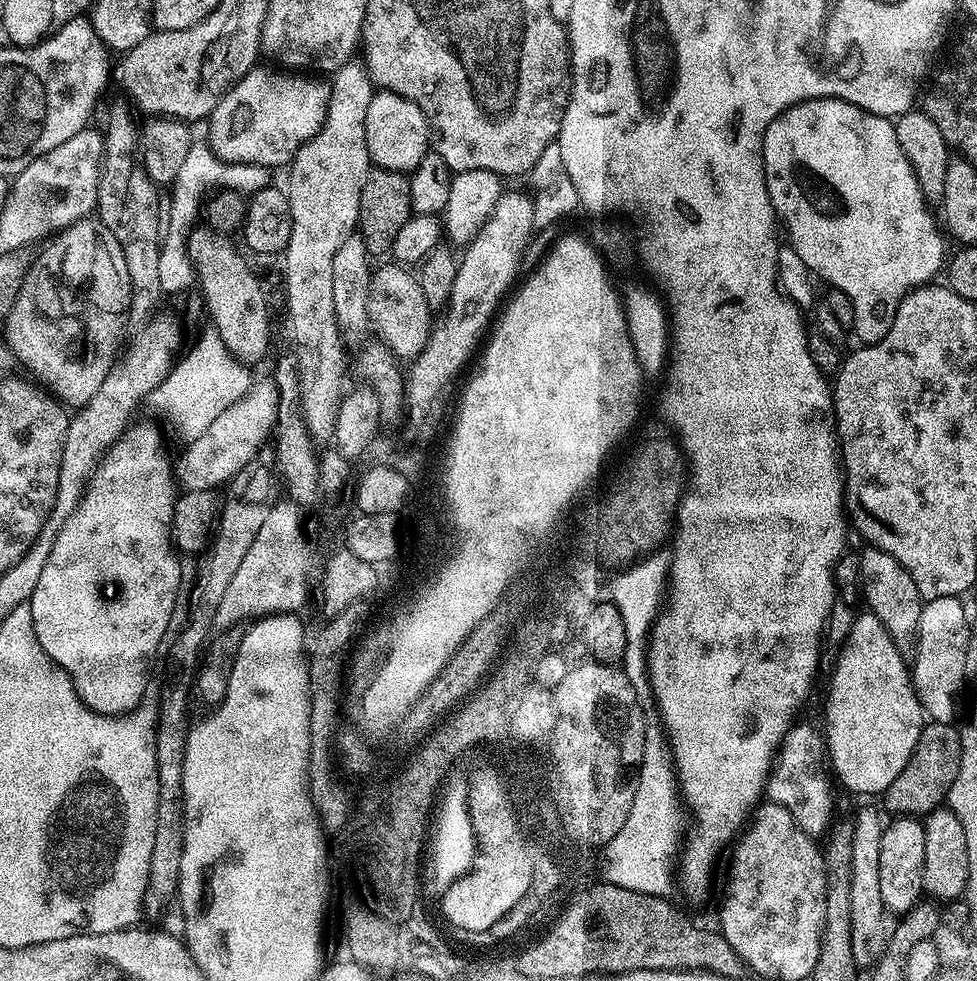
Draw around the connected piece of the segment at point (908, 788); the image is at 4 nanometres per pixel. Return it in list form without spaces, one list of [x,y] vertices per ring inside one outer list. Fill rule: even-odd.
[[[925,723],[918,734],[918,742],[914,746],[914,754],[910,754],[910,762],[890,782],[890,786],[882,794],[882,801],[897,817],[911,816],[923,818],[945,803],[948,791],[954,778],[958,776],[960,765],[960,733],[955,723]]]

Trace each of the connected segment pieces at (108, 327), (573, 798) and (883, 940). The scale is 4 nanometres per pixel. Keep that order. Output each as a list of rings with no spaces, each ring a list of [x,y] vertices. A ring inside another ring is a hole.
[[[98,218],[74,222],[55,233],[40,250],[36,257],[31,257],[12,309],[2,322],[2,340],[8,345],[9,353],[15,359],[16,356],[20,359],[21,366],[33,372],[28,374],[35,377],[57,400],[77,410],[98,393],[107,372],[121,355],[120,339],[124,336],[132,297],[130,274],[126,274],[126,258],[122,258],[118,238],[114,238],[114,234],[110,234],[110,230],[106,230]]]
[[[587,663],[569,667],[552,692],[556,721],[546,746],[555,752],[567,828],[581,844],[596,850],[607,846],[626,822],[626,814],[630,814],[646,725],[628,675],[610,664]]]
[[[864,808],[854,816],[854,866],[850,886],[850,918],[852,919],[852,941],[857,962],[879,960],[888,946],[890,935],[889,913],[882,902],[882,889],[878,883],[878,850],[882,850],[882,834],[885,825],[872,808]]]

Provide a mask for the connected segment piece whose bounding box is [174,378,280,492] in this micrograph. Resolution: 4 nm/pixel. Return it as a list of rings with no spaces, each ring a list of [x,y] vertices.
[[[253,379],[248,393],[238,398],[234,406],[222,410],[222,414],[218,414],[218,418],[214,418],[214,422],[210,422],[210,426],[206,426],[206,430],[198,434],[198,438],[190,441],[184,457],[175,461],[174,475],[177,481],[189,492],[206,488],[214,490],[218,488],[218,484],[227,485],[238,474],[238,470],[259,457],[256,455],[267,440],[269,443],[278,418],[279,402],[280,387],[276,385],[275,379]]]

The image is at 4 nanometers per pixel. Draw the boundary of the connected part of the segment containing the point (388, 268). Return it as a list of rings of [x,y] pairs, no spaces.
[[[387,262],[381,268],[377,267],[372,274],[370,282],[370,294],[368,295],[368,324],[378,335],[384,339],[383,347],[391,353],[393,357],[404,359],[405,362],[411,362],[417,356],[422,354],[429,336],[434,327],[434,314],[430,306],[426,306],[426,294],[422,294],[422,286],[415,275],[412,276],[407,267],[401,266],[395,262]]]

